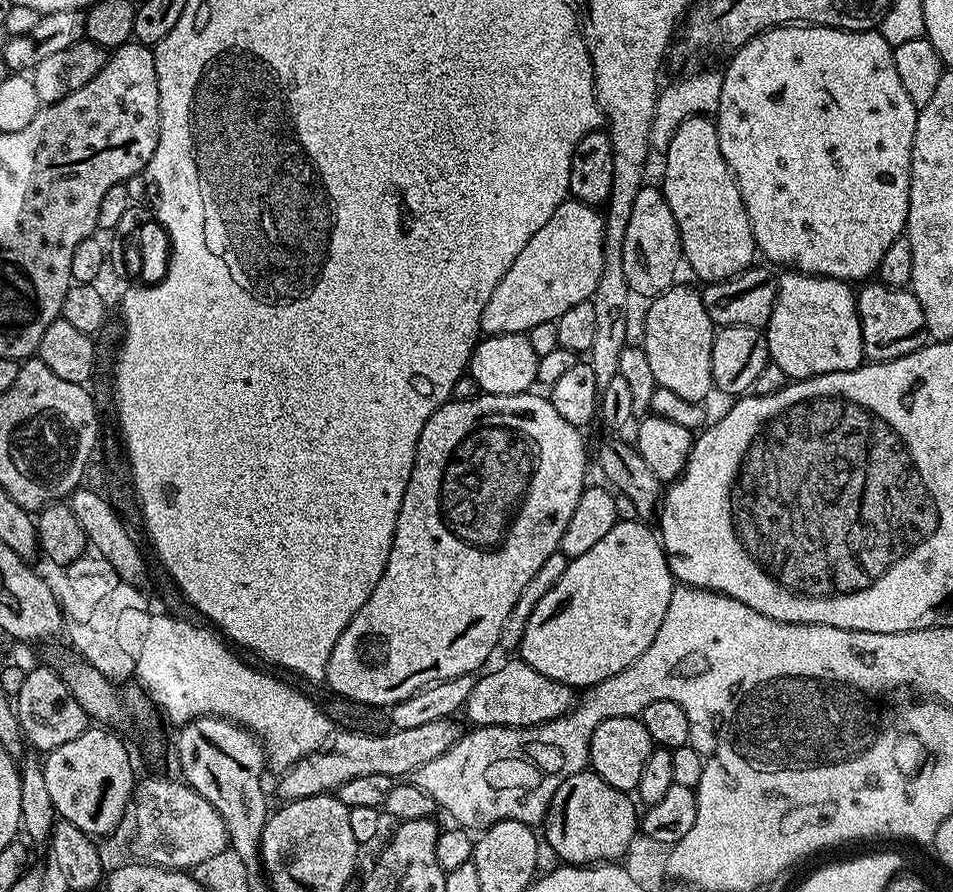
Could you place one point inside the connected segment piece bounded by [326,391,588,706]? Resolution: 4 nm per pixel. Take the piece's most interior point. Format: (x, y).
(495, 479)

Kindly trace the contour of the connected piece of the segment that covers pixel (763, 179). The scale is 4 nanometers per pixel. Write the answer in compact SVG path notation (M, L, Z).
M781 26L778 28L769 28L767 32L760 32L753 40L747 40L741 48L735 49L731 53L732 61L728 64L728 69L723 69L722 75L722 98L718 110L714 113L716 129L718 130L718 146L722 146L722 158L726 158L726 166L734 174L738 182L738 190L742 194L742 202L746 206L746 214L750 218L750 230L754 234L754 242L761 257L765 256L772 264L784 264L785 269L795 270L797 272L806 272L810 276L825 276L845 282L864 282L869 279L868 276L879 269L882 262L882 254L890 250L891 243L895 242L899 236L905 235L908 222L908 199L910 198L910 174L912 173L912 143L914 142L914 130L916 129L916 113L918 106L910 102L910 94L906 94L901 80L898 79L898 70L894 66L894 54L892 45L882 38L879 31L869 30L866 32L845 32L843 28L822 28L819 26Z

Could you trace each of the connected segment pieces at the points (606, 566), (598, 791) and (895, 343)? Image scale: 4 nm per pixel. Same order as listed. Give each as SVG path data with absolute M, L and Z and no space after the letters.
M619 520L586 554L569 559L566 574L554 582L530 622L526 622L526 634L518 649L519 659L526 661L538 674L554 678L558 682L570 685L573 690L587 690L594 684L600 684L606 678L626 670L646 654L646 646L654 642L662 618L670 606L670 594L674 587L674 577L668 565L668 556L655 531L648 529L647 523L635 520Z
M585 770L583 772L579 772L578 774L574 774L570 778L566 778L566 782L562 782L562 786L558 786L558 790L554 794L554 798L551 802L548 803L548 814L544 817L542 821L542 829L544 828L544 836L543 839L546 841L548 839L548 844L553 848L554 851L557 852L561 857L559 858L563 863L566 864L583 864L585 866L589 864L603 864L605 862L616 862L621 859L627 852L627 847L630 844L630 840L634 838L636 833L638 832L638 808L634 803L632 805L633 797L629 795L629 793L623 792L622 790L618 790L614 786L610 786L610 782L606 782L601 778L598 773L593 772L591 770Z
M868 282L861 288L864 289L856 292L856 309L862 326L864 355L869 361L879 362L902 358L924 347L926 329L922 306L911 290L891 288L879 282Z

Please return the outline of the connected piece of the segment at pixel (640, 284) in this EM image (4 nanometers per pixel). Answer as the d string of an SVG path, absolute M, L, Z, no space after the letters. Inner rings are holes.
M645 186L634 198L634 210L630 214L630 226L626 226L626 242L622 246L622 270L626 270L629 293L655 298L677 279L676 267L682 264L680 235L670 214L663 191L659 187Z

